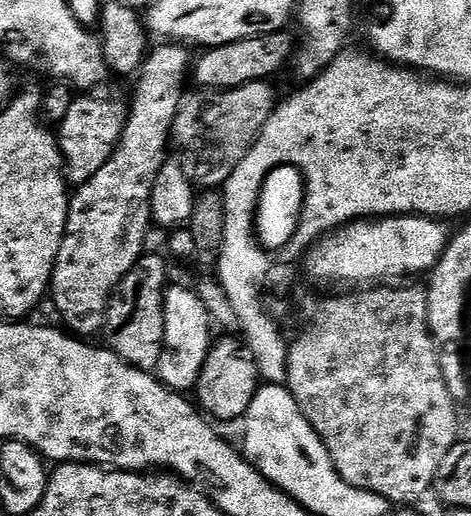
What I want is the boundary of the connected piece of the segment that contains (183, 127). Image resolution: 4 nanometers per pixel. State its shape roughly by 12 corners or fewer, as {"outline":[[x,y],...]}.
{"outline":[[269,80],[198,91],[174,120],[199,186],[225,186],[276,100]]}

